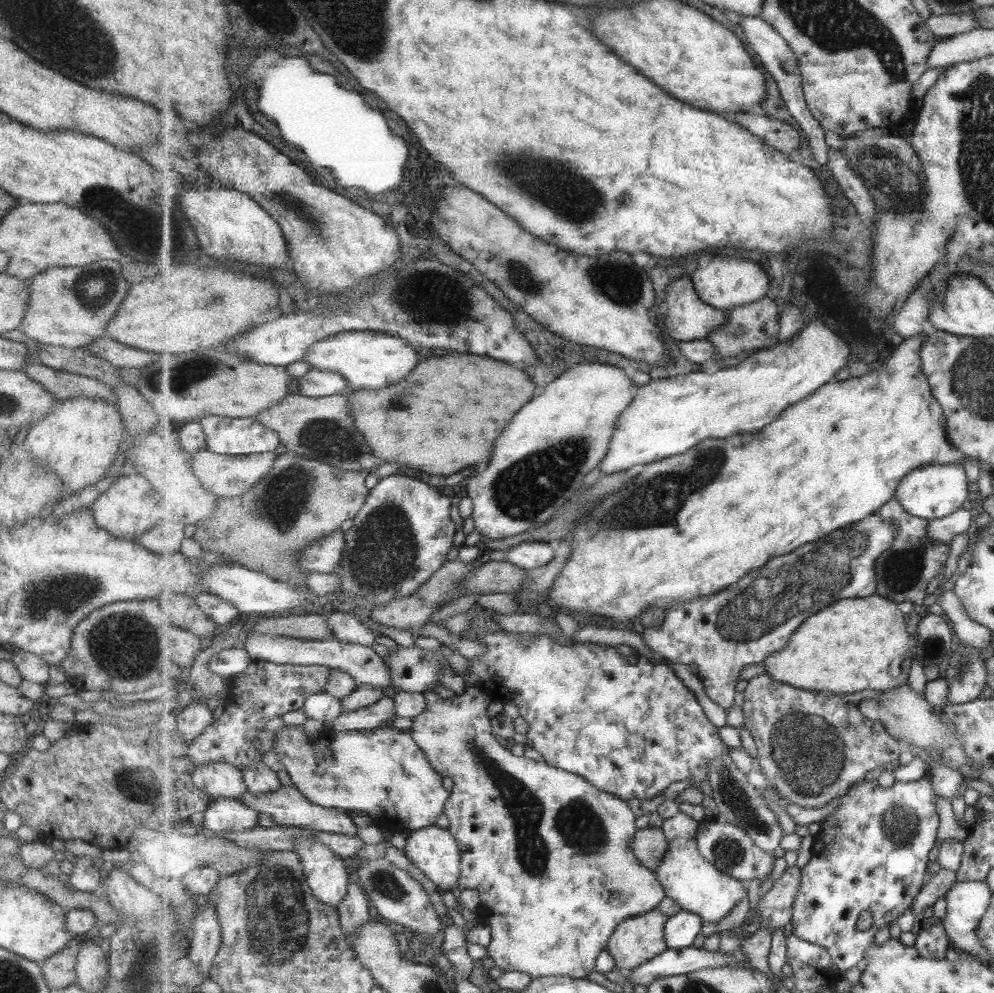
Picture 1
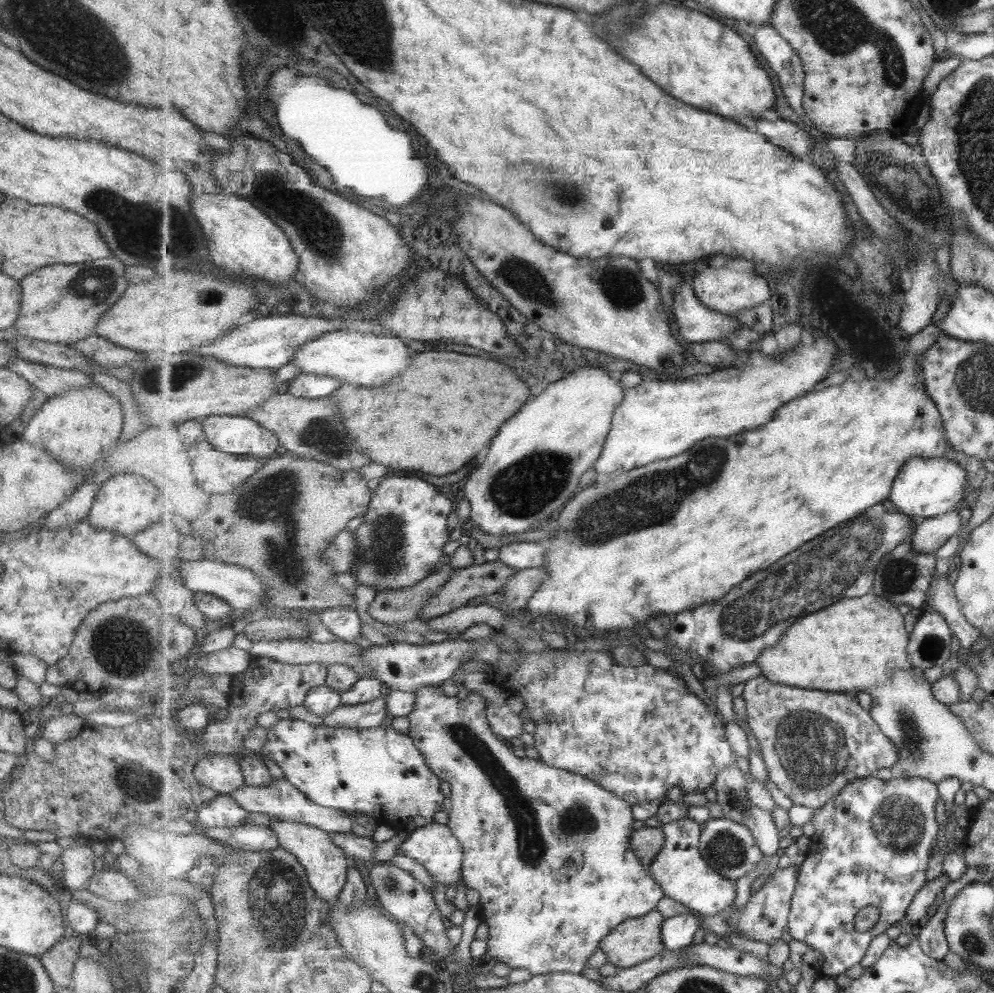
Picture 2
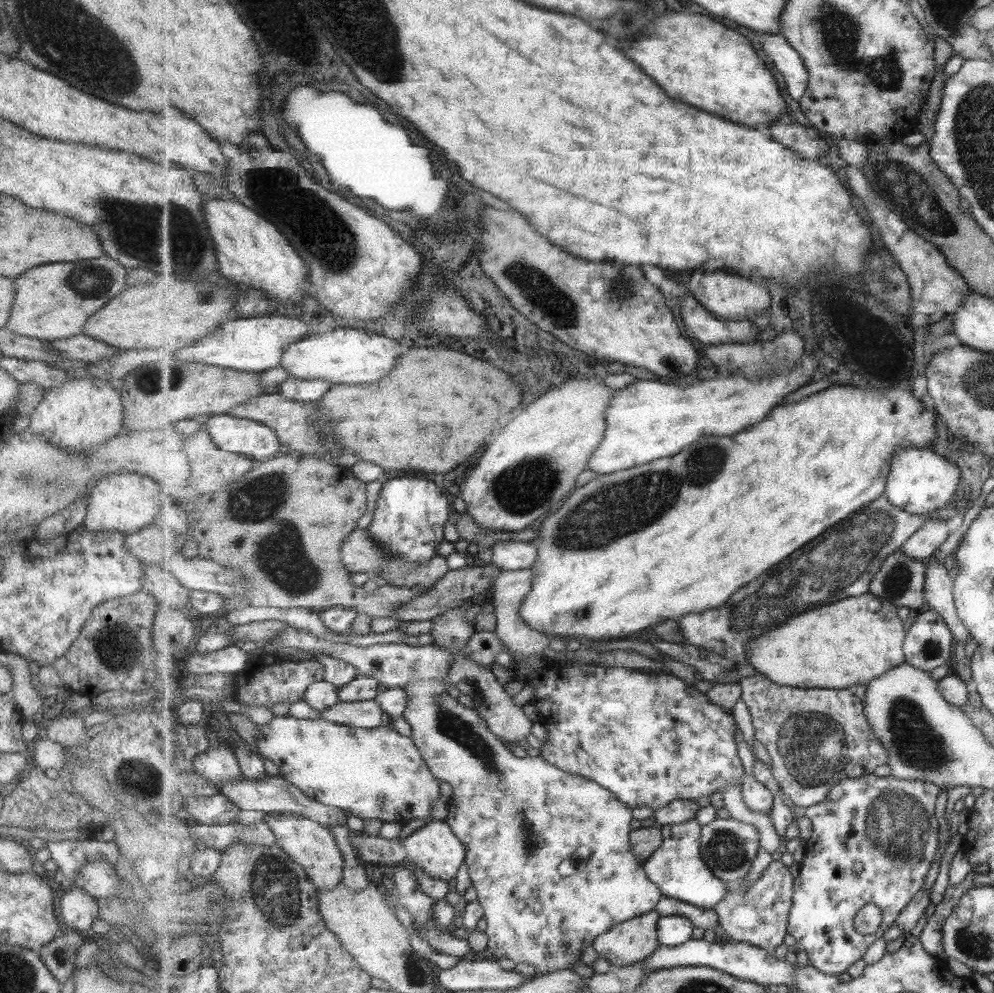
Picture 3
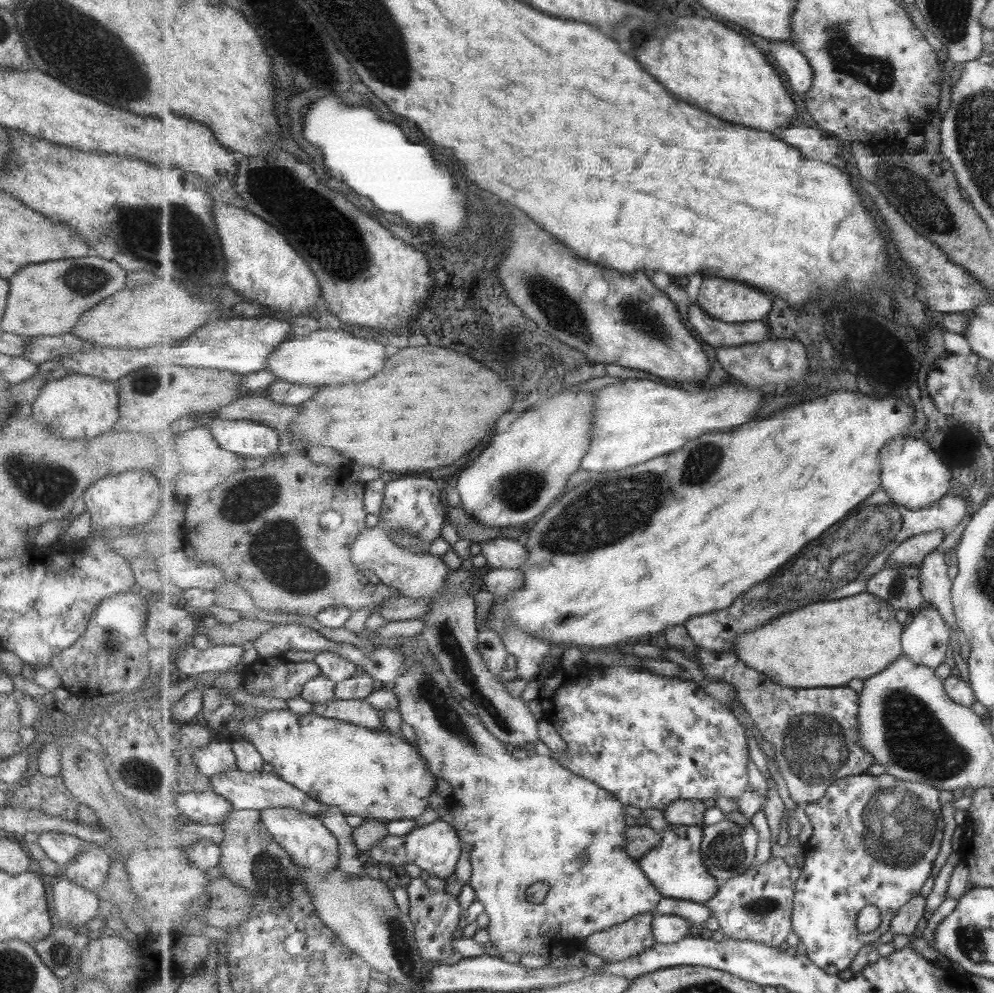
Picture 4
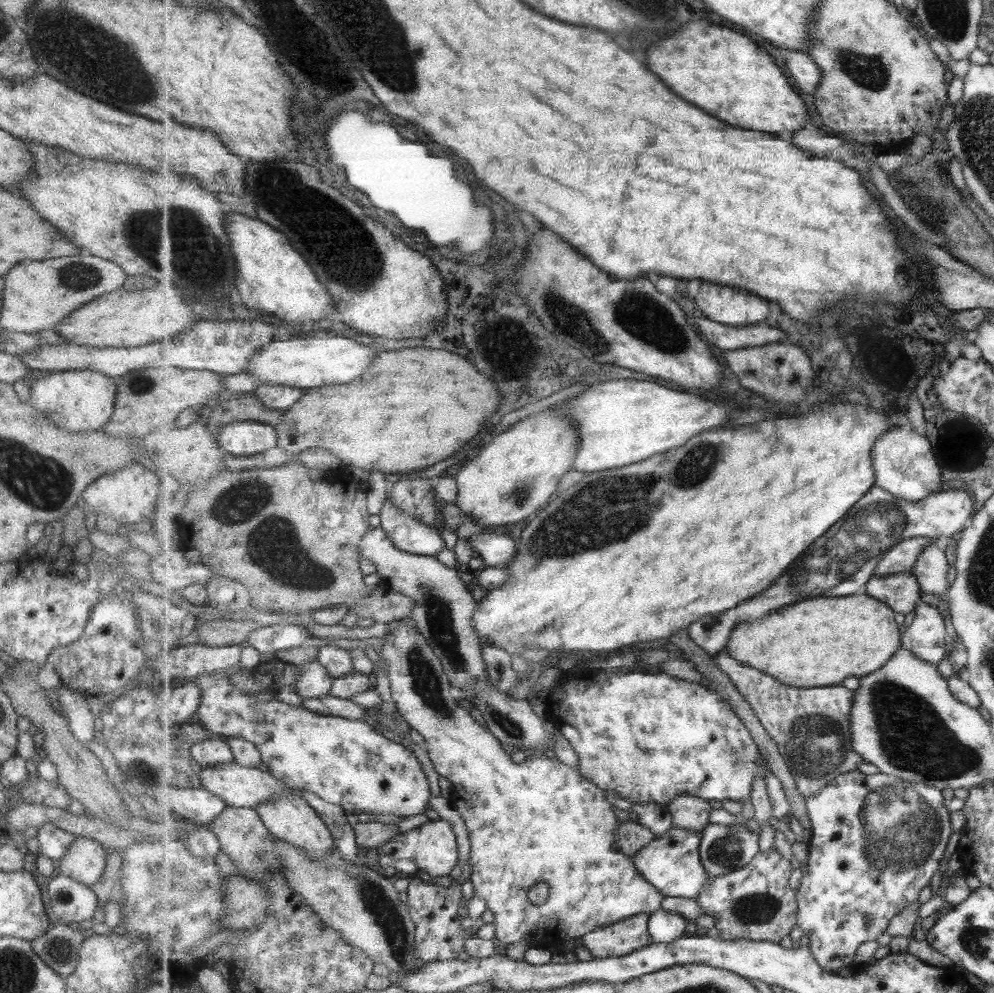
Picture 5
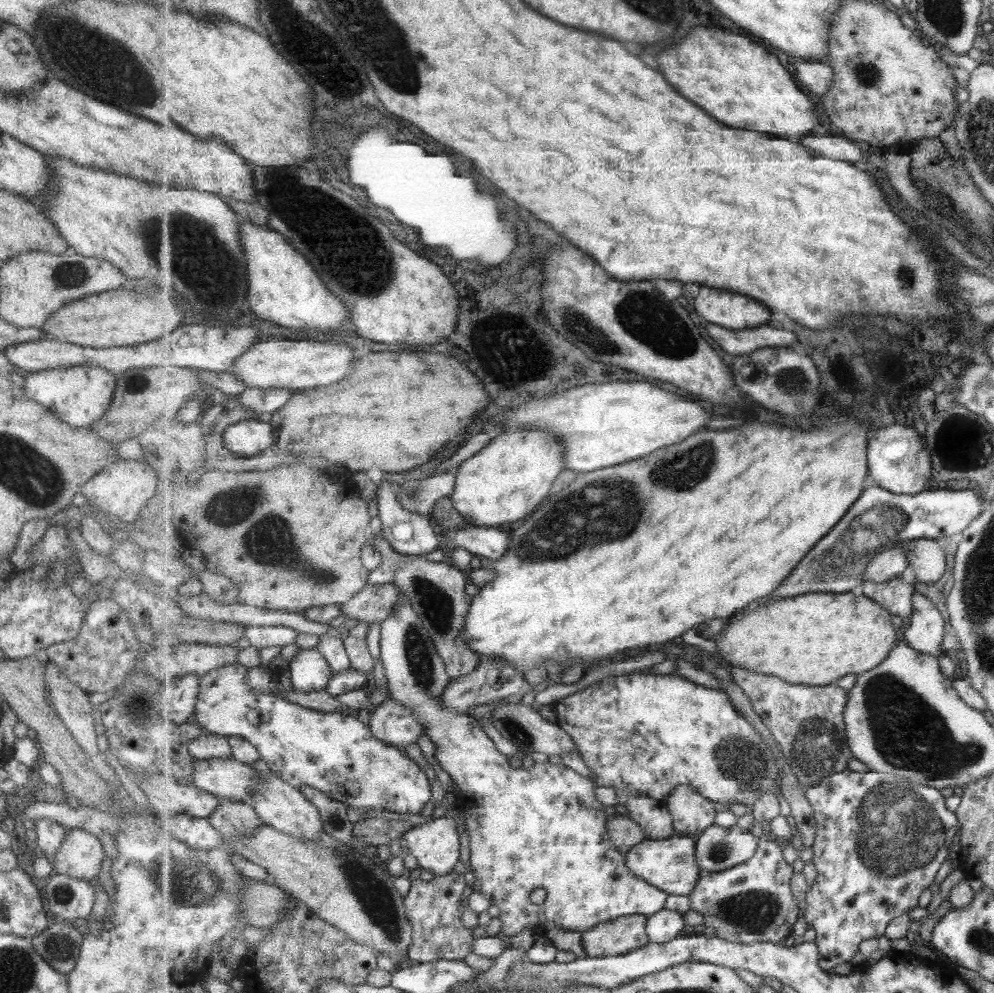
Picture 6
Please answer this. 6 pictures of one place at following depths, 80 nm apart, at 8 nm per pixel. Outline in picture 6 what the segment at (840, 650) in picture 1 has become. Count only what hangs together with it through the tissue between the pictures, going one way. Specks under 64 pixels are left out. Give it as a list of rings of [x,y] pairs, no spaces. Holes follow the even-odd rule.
[[[853,592],[847,593],[809,593],[805,596],[797,596],[797,598],[780,598],[771,599],[769,604],[761,606],[759,610],[751,610],[751,612],[740,612],[734,615],[728,620],[728,626],[724,628],[724,631],[720,632],[719,640],[717,640],[717,647],[719,647],[718,656],[723,658],[726,662],[729,662],[732,666],[737,668],[744,668],[749,672],[755,672],[759,674],[771,674],[771,676],[779,676],[785,682],[791,683],[792,685],[811,685],[817,686],[818,684],[830,685],[835,683],[835,680],[847,676],[847,674],[863,674],[867,670],[873,670],[876,666],[883,663],[888,659],[889,654],[897,648],[895,642],[899,638],[900,629],[893,626],[893,614],[889,612],[881,604],[877,604],[877,601],[873,600],[872,597],[865,595],[855,596]]]

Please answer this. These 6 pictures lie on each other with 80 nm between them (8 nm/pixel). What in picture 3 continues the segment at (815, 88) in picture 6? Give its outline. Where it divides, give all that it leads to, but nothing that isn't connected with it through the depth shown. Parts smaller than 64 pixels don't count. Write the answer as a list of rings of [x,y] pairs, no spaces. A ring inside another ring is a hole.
[[[763,35],[765,54],[771,56],[778,75],[786,78],[787,92],[791,98],[799,102],[809,86],[810,74],[797,49],[793,48],[785,36]]]

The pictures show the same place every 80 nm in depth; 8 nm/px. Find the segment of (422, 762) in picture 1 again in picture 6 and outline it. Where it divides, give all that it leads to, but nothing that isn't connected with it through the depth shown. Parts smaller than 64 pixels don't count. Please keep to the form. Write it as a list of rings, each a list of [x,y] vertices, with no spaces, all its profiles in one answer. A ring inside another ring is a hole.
[[[238,663],[212,670],[201,677],[193,721],[206,732],[247,739],[259,749],[260,758],[270,770],[294,787],[307,785],[318,788],[331,800],[349,808],[361,808],[367,814],[380,814],[383,810],[417,814],[425,808],[424,804],[432,800],[431,782],[410,753],[373,736],[369,726],[359,718],[339,711],[321,712],[305,708],[276,693],[262,694],[247,685],[247,668]]]

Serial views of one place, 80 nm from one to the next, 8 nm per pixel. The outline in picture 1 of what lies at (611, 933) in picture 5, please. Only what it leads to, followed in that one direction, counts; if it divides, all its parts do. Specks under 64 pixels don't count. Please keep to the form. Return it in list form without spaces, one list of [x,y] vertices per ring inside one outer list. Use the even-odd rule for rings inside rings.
[[[657,908],[643,916],[624,920],[608,942],[607,949],[613,955],[616,966],[620,970],[627,972],[640,967],[643,963],[649,962],[654,956],[659,956],[669,949],[665,938],[665,925],[669,917],[669,915]]]

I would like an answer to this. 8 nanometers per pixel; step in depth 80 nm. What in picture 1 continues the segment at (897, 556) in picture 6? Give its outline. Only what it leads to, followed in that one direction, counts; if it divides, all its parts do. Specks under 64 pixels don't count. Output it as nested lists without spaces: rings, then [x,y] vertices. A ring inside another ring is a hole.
[[[959,509],[946,518],[929,521],[929,527],[927,527],[927,537],[933,543],[949,545],[955,536],[963,533],[973,533],[973,520],[969,510],[964,509]]]

